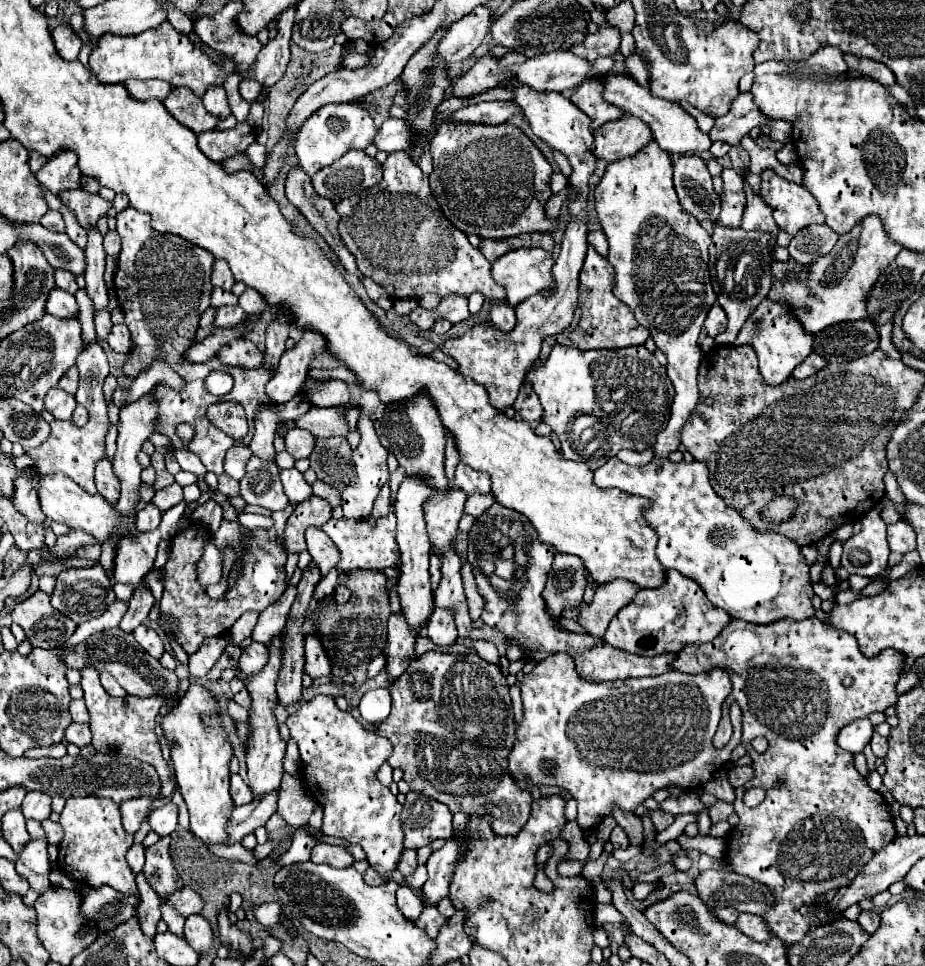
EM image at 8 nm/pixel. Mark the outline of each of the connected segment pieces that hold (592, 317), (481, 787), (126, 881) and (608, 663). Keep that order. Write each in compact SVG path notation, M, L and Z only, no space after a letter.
M588 246L588 254L584 260L584 266L580 270L580 296L578 296L578 308L576 308L576 316L570 324L570 328L566 328L564 332L556 334L556 336L548 336L542 344L542 356L538 362L540 364L546 356L548 350L554 344L566 344L572 348L580 348L580 350L590 350L590 348L628 348L628 346L640 346L648 340L648 330L644 326L640 326L632 314L632 310L628 306L624 306L616 296L614 296L614 278L606 276L606 274L614 274L612 264L602 258L592 246Z
M426 652L416 658L390 686L390 694L392 712L384 722L376 724L374 732L392 742L394 750L388 764L404 772L404 780L410 790L446 804L452 814L464 812L466 816L478 818L490 816L490 828L496 836L518 834L530 818L532 794L516 790L516 782L512 782L512 776L508 774L508 750L514 742L516 722L508 696L508 684L500 668L486 662L476 652Z
M72 798L60 814L60 824L64 828L64 840L60 844L58 868L70 874L78 884L100 888L104 884L112 886L116 892L126 896L138 896L134 872L130 870L124 854L132 846L134 836L120 826L118 804L108 798Z
M492 504L482 516L476 518L474 526L484 526L484 524L490 524L490 520L496 520L498 524L502 524L500 520L524 520L522 526L524 530L530 532L532 536L532 542L528 546L528 564L526 564L526 580L524 580L524 586L518 590L518 592L506 592L502 594L498 588L494 588L488 578L482 574L482 570L478 568L478 564L474 564L472 572L474 572L474 578L476 578L476 584L478 584L478 590L480 594L484 596L486 604L484 604L484 612L482 612L482 620L488 624L488 626L494 626L498 628L500 632L504 632L514 644L522 646L522 648L538 648L544 650L544 652L568 652L574 656L574 662L576 662L576 668L578 668L578 674L582 678L588 678L588 680L594 680L594 682L606 682L606 680L626 680L626 678L642 678L642 676L660 676L664 672L670 672L672 666L672 656L670 654L662 654L660 658L640 658L640 656L634 656L634 654L628 654L624 650L616 650L614 646L610 646L608 642L604 642L602 638L594 638L594 636L588 636L588 634L574 634L574 632L562 632L558 630L556 622L546 614L544 610L544 600L542 600L542 590L544 590L544 584L546 584L546 574L552 566L552 546L544 546L542 542L538 542L536 538L536 532L534 532L534 526L522 516L522 514L516 514L514 510L508 510L500 504Z

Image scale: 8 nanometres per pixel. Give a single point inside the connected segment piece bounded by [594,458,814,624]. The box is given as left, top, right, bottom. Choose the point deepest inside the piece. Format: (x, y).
(757, 577)

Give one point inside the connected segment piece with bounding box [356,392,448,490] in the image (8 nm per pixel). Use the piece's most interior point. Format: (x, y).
(413, 432)

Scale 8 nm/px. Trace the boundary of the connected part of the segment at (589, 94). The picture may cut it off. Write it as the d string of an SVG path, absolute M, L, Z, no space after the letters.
M592 78L592 80L584 82L570 98L584 114L588 114L592 118L592 122L594 122L592 130L598 130L602 124L624 116L624 112L620 112L614 104L610 104L602 98L602 90L604 90L602 80Z

